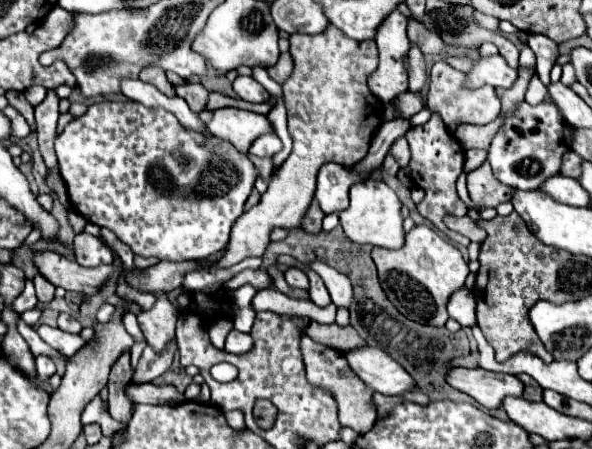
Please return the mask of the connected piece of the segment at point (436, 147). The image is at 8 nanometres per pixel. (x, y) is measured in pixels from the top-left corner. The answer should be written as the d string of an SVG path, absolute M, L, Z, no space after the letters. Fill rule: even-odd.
M432 115L432 119L426 125L418 125L414 129L410 129L406 133L408 145L410 145L410 179L416 187L424 189L424 199L418 203L418 213L422 217L426 217L430 223L434 223L442 233L446 233L454 243L460 243L464 247L468 247L470 239L450 231L444 225L444 215L456 215L456 217L464 217L468 215L468 205L458 197L456 193L456 179L462 173L464 167L464 149L460 147L460 143L454 139L452 133L446 131L444 121L440 119L440 115Z

